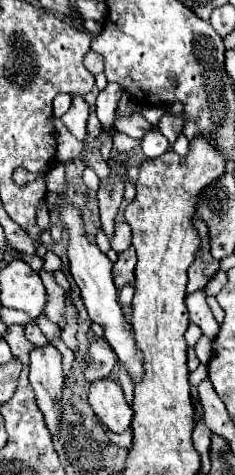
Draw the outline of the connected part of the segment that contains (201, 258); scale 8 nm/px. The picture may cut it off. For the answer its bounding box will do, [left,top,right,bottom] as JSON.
[187,218,219,294]

